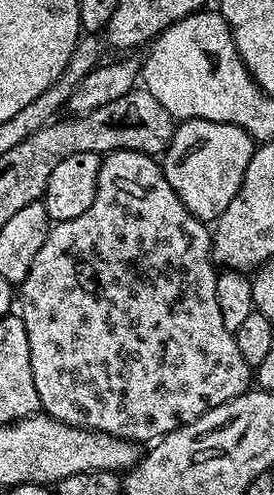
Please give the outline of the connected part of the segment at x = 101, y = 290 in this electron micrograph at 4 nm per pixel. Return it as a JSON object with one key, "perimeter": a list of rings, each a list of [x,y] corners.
{"perimeter":[[[114,151],[105,154],[100,164],[98,189],[94,193],[90,209],[86,209],[82,217],[56,223],[49,230],[46,245],[38,249],[38,257],[34,257],[34,265],[30,265],[26,281],[18,287],[18,314],[26,325],[26,337],[30,341],[30,369],[32,380],[38,389],[41,408],[53,419],[75,427],[89,427],[91,431],[110,433],[120,439],[156,441],[169,435],[171,431],[177,431],[179,427],[185,427],[211,407],[228,403],[244,394],[253,382],[254,371],[244,360],[242,353],[238,353],[233,332],[228,331],[222,321],[222,309],[218,309],[216,296],[217,278],[209,228],[201,219],[195,219],[186,205],[182,205],[178,195],[170,189],[163,166],[153,156],[144,155],[140,151]]]}

